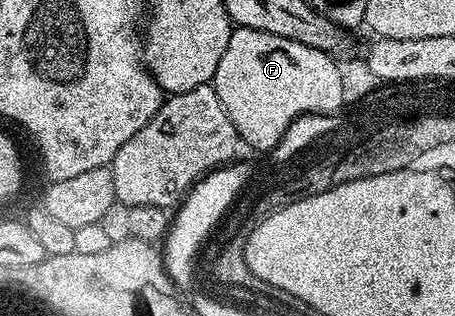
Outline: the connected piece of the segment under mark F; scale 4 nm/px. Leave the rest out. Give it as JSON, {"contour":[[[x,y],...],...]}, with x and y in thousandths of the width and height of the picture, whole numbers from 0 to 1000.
{"contour":[[[514,89],[499,161],[473,212],[464,259],[490,351],[508,377],[523,437],[589,487],[624,434],[635,396],[681,361],[738,361],[758,332],[749,209],[708,155],[622,123],[587,98]]]}

